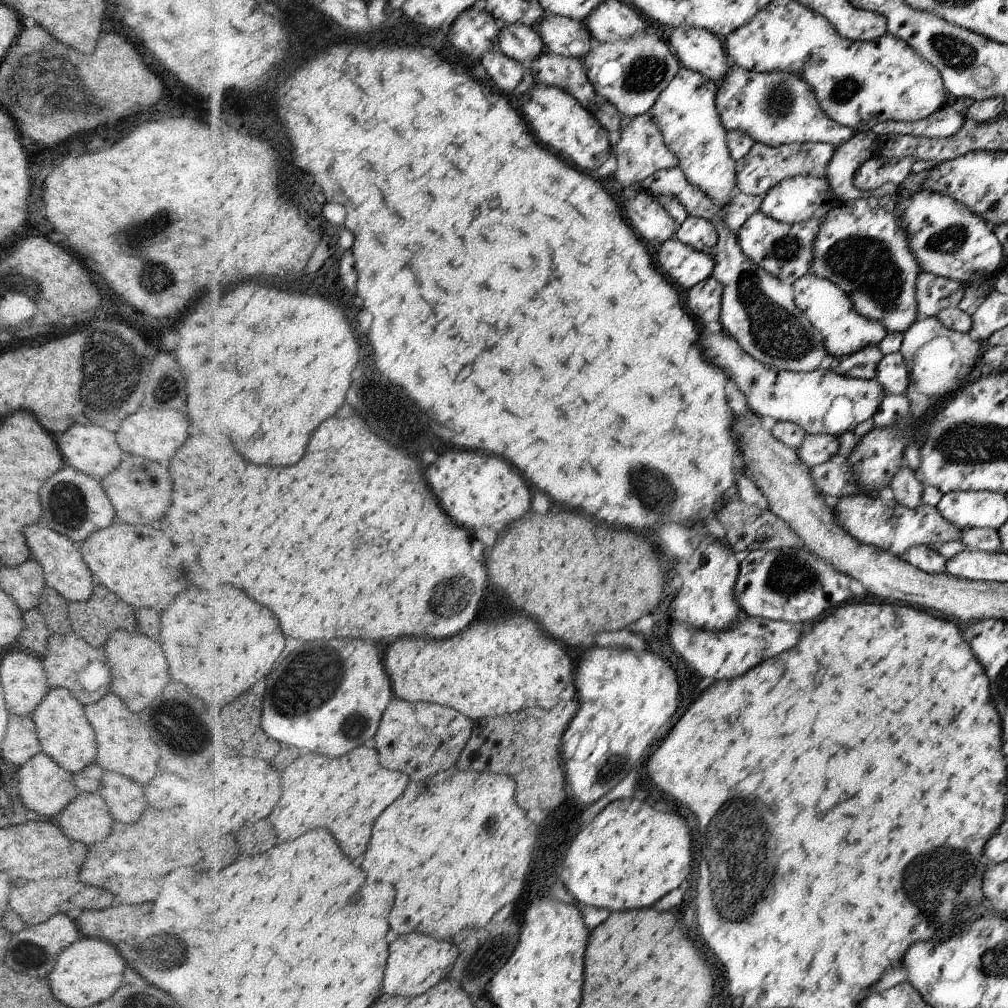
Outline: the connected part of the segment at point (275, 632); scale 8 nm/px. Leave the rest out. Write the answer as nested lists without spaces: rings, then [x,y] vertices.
[[[224,586],[220,592],[202,592],[200,588],[182,592],[162,614],[162,630],[156,639],[166,655],[171,678],[186,684],[190,692],[206,704],[230,704],[236,696],[260,684],[264,676],[276,670],[288,642],[276,613],[236,586]]]

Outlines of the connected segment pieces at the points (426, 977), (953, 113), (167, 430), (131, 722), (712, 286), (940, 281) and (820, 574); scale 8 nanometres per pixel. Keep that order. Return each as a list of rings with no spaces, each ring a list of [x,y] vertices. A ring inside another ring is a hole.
[[[406,934],[391,943],[389,966],[385,974],[384,998],[418,998],[450,976],[458,962],[458,945],[455,941],[438,940],[427,934]]]
[[[953,105],[943,106],[928,118],[914,122],[893,121],[878,123],[873,131],[879,138],[892,135],[924,136],[924,138],[948,138],[954,136],[966,123],[964,115],[957,112]]]
[[[139,408],[134,414],[124,418],[116,433],[116,442],[128,456],[147,458],[152,462],[168,462],[182,448],[188,438],[188,420],[186,416],[174,410],[156,410]]]
[[[110,691],[98,702],[85,705],[85,715],[95,732],[95,763],[104,771],[119,772],[140,786],[148,786],[156,773],[160,772],[160,751],[150,736],[148,726],[140,720],[140,713],[132,712],[117,694]]]
[[[710,276],[686,291],[690,314],[694,314],[694,318],[698,318],[705,327],[718,326],[723,290],[722,284]]]
[[[921,273],[917,279],[917,318],[936,317],[945,308],[956,308],[966,284],[934,274]]]
[[[802,548],[757,550],[740,556],[740,573],[734,586],[734,596],[742,613],[771,621],[812,622],[826,610],[832,610],[850,600],[851,576],[838,572],[814,551]]]

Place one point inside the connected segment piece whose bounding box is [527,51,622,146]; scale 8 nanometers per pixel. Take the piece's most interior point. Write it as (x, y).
(568, 73)

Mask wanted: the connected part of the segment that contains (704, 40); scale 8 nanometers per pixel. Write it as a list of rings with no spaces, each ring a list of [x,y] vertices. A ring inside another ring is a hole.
[[[673,28],[668,42],[674,54],[682,58],[682,64],[689,69],[708,76],[712,83],[722,84],[732,64],[726,54],[724,42],[704,28]]]

